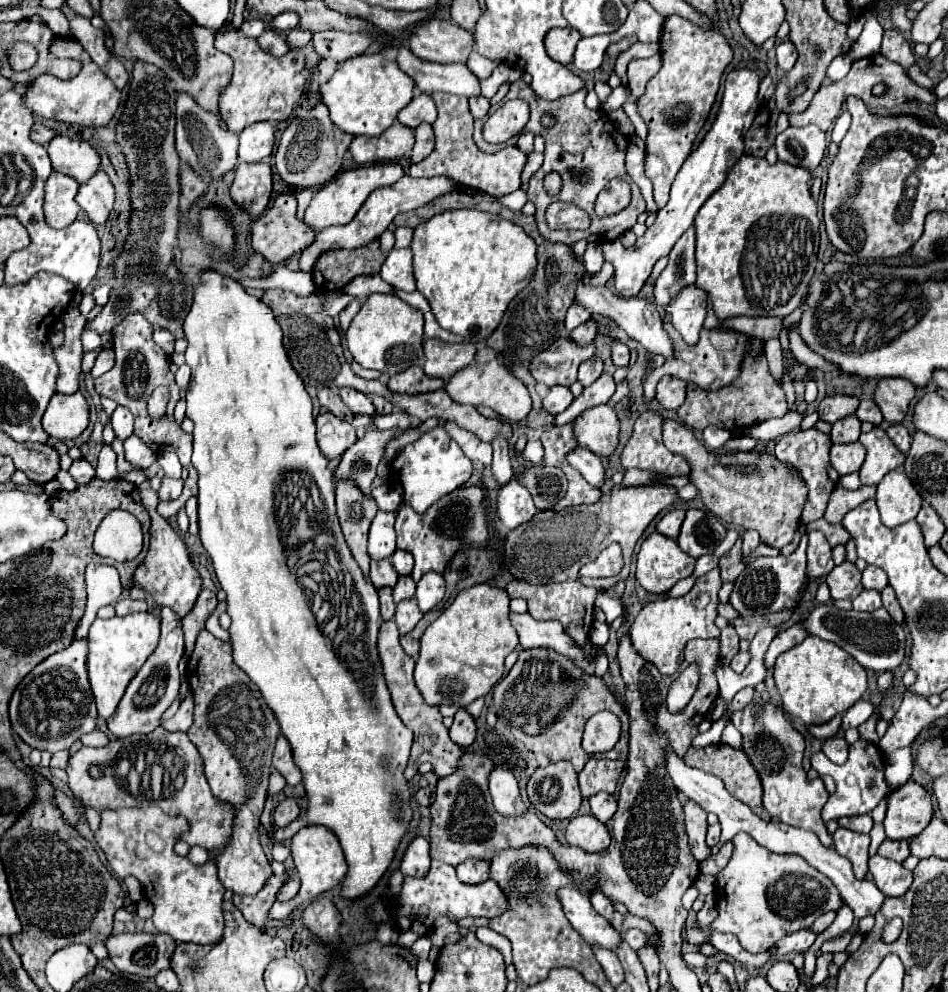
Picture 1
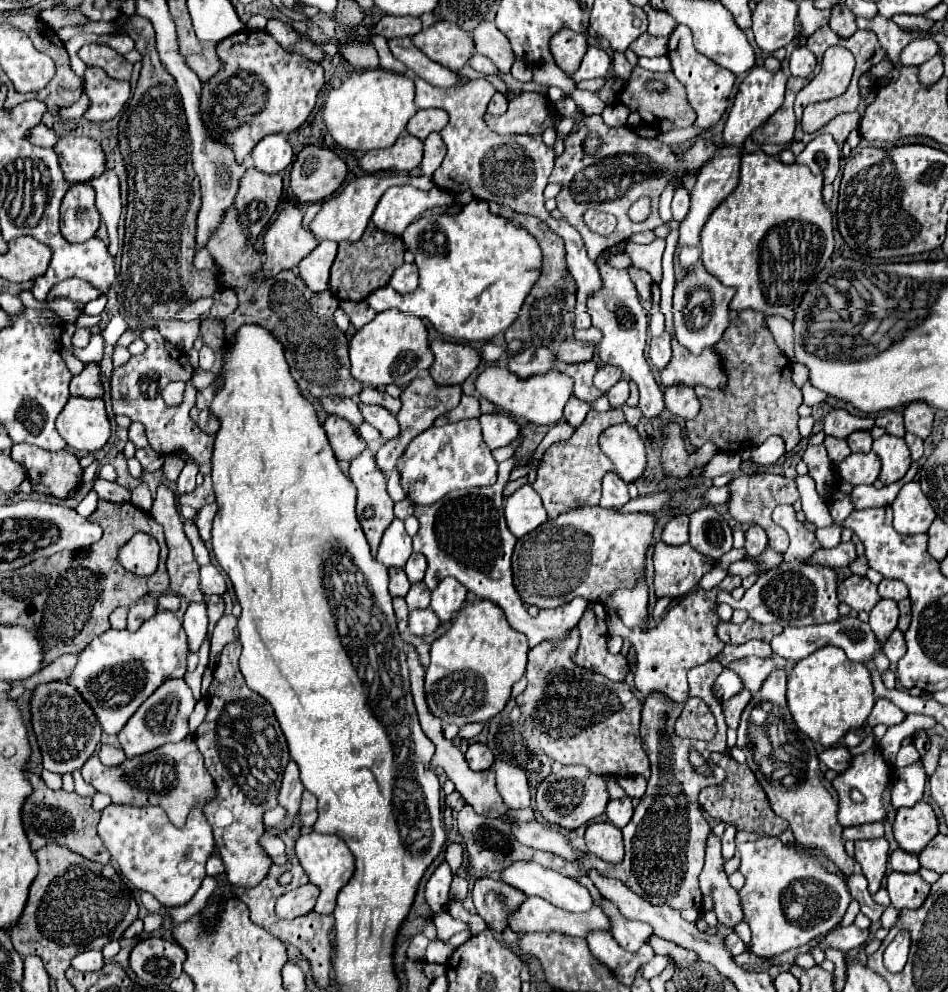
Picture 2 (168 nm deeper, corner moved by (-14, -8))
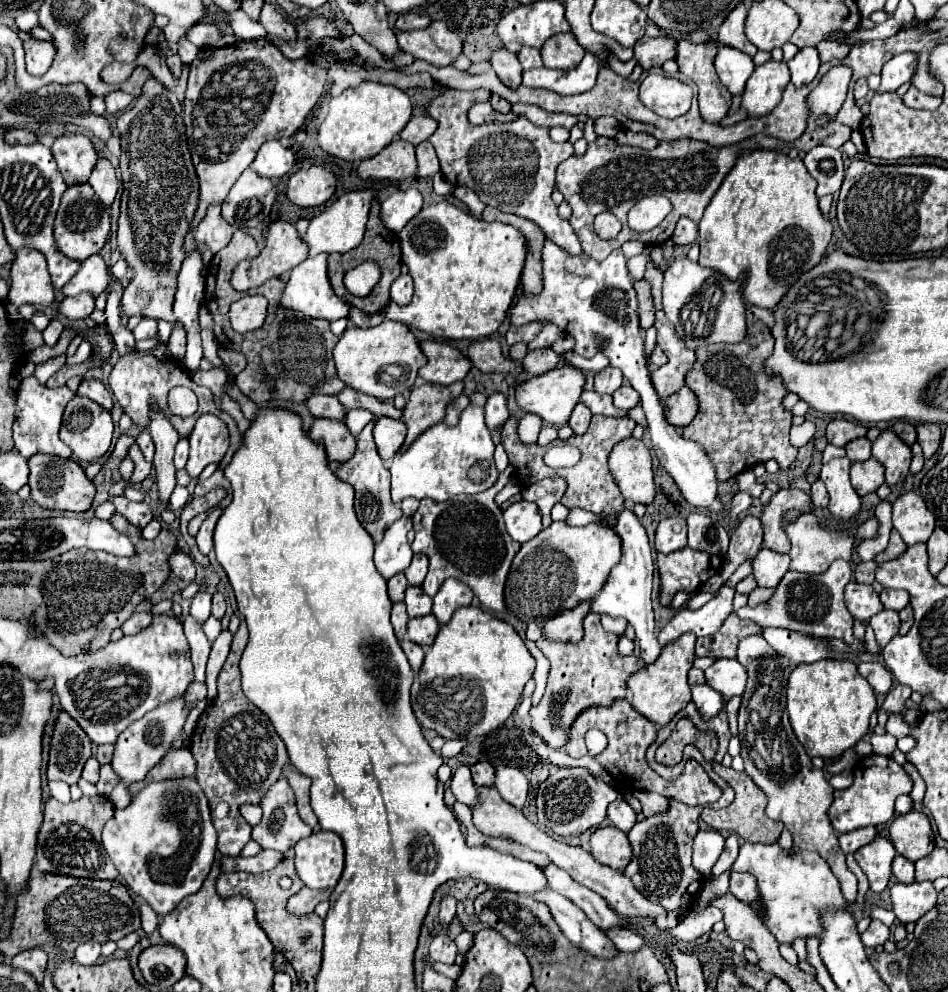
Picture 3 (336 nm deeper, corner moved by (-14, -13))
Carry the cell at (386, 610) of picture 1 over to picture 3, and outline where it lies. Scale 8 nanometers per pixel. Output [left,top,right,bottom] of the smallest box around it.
[391,602,407,640]

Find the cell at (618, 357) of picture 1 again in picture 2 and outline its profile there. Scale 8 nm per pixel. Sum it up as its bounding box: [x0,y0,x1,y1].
[587,243,665,419]

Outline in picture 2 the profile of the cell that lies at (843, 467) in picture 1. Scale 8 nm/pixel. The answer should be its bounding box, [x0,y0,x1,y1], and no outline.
[839,451,881,485]

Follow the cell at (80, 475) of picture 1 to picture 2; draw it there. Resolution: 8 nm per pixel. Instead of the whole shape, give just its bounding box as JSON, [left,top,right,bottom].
[95,479,131,503]

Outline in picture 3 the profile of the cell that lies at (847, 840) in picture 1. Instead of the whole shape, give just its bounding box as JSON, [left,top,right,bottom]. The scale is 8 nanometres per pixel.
[855,836,897,892]

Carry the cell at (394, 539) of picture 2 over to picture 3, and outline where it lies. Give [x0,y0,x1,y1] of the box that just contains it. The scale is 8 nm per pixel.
[375,518,413,578]

